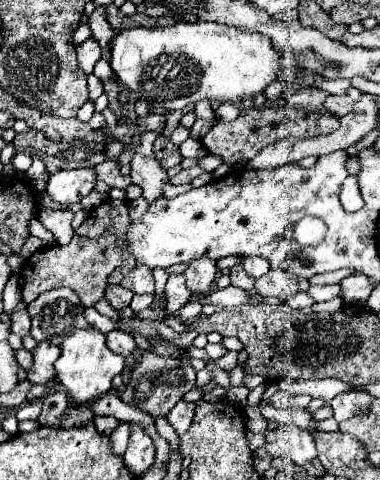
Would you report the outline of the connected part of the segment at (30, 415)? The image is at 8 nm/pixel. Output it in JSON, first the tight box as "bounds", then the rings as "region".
{"bounds":[17,399,43,421],"region":[[[35,399],[35,401],[25,403],[25,405],[19,407],[19,411],[17,411],[17,419],[19,419],[19,421],[23,421],[23,419],[37,419],[39,413],[41,413],[41,407],[43,407],[43,399]]]}

